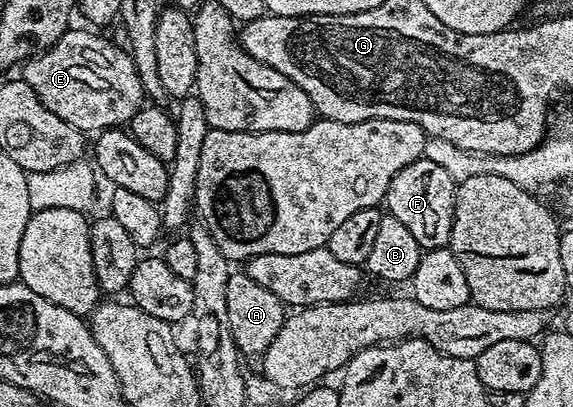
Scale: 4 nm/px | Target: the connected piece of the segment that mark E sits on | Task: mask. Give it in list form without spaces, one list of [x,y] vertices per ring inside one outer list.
[[[70,27],[47,52],[29,58],[21,68],[22,79],[34,88],[35,94],[50,111],[54,111],[54,115],[58,115],[58,119],[66,119],[70,127],[78,127],[85,135],[96,135],[106,129],[127,126],[146,101],[132,56],[123,46],[120,48],[96,34],[99,32],[76,28]]]

